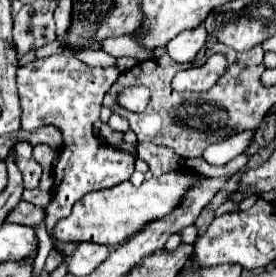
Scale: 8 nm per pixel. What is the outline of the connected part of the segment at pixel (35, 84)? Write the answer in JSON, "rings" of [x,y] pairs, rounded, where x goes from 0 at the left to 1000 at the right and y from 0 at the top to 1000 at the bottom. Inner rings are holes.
{"rings":[[[254,191],[181,199],[65,249],[65,336],[80,401],[159,401],[159,430],[217,430],[232,487],[232,538],[196,603],[188,718],[167,747],[167,834],[196,899],[254,921],[275,870],[196,870],[196,812],[246,783],[261,740],[326,690],[406,675],[464,653],[486,617],[486,567],[442,538],[406,531],[341,480],[341,444],[362,430],[370,357],[420,300],[435,256],[420,242],[326,242]]]}

